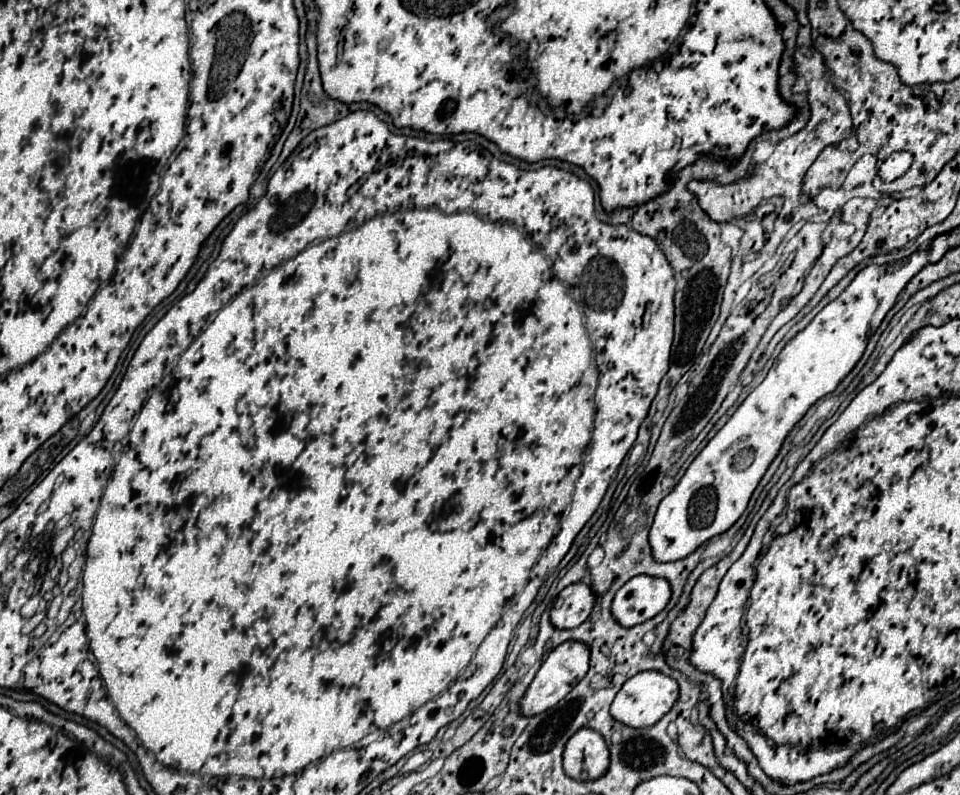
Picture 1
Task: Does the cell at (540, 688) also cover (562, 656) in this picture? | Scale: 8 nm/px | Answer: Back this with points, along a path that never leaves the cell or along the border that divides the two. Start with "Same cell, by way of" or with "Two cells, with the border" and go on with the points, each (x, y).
Same cell, by way of (544, 690)

